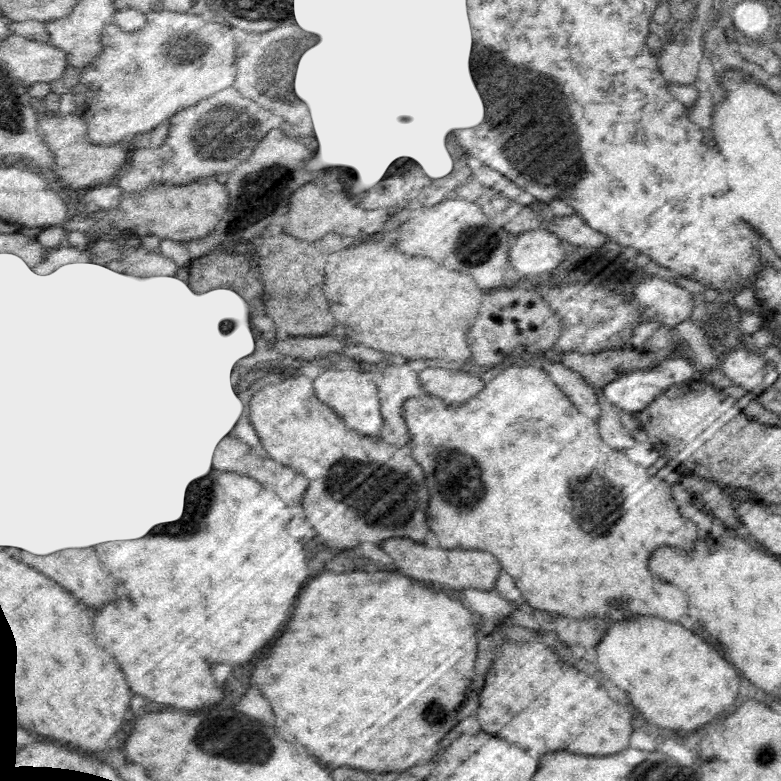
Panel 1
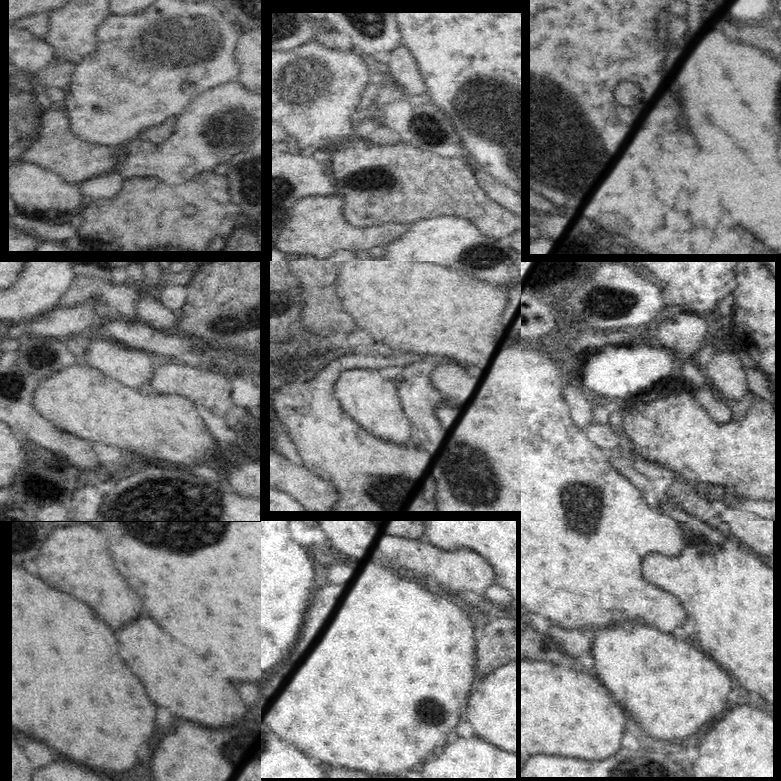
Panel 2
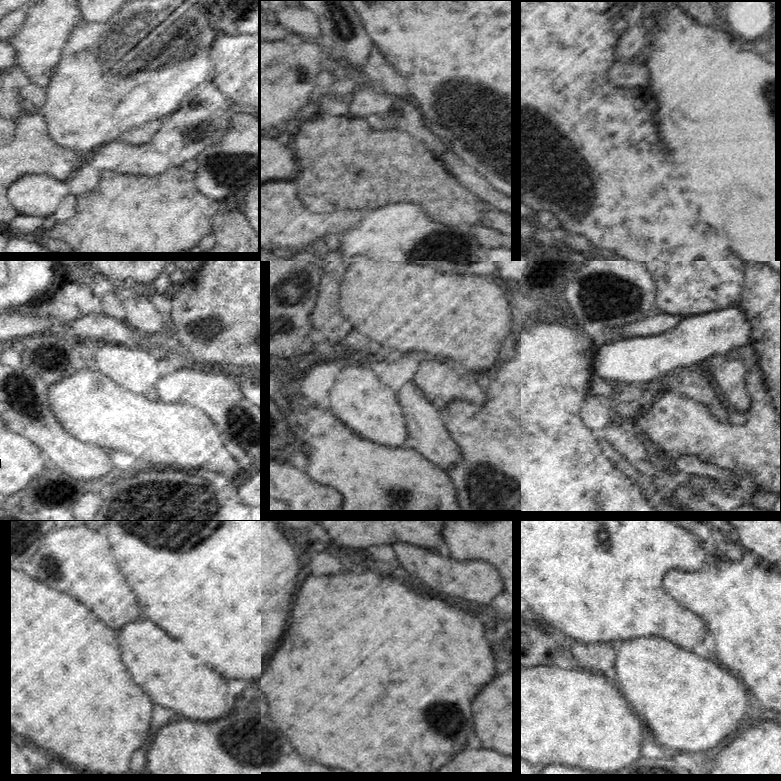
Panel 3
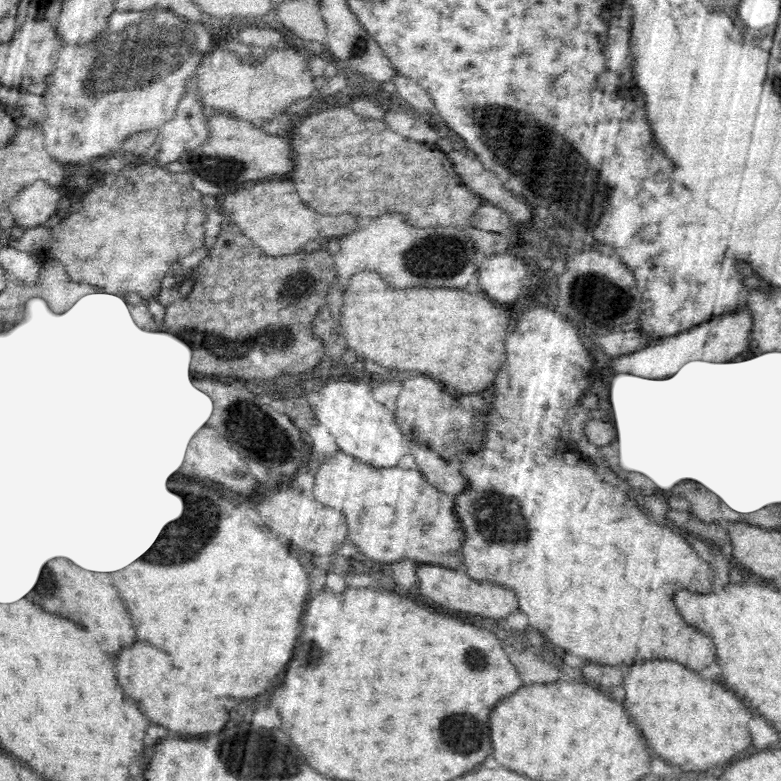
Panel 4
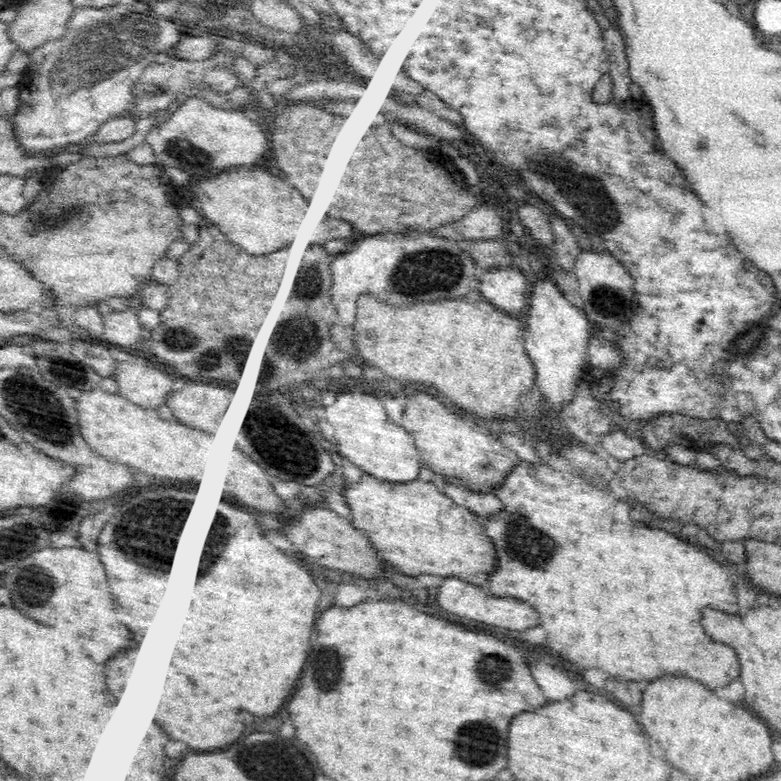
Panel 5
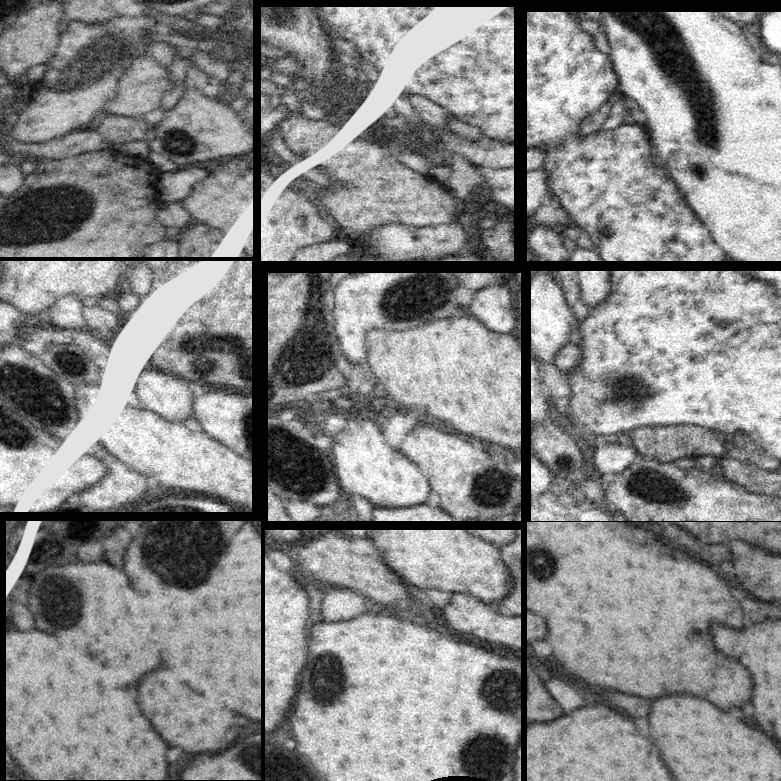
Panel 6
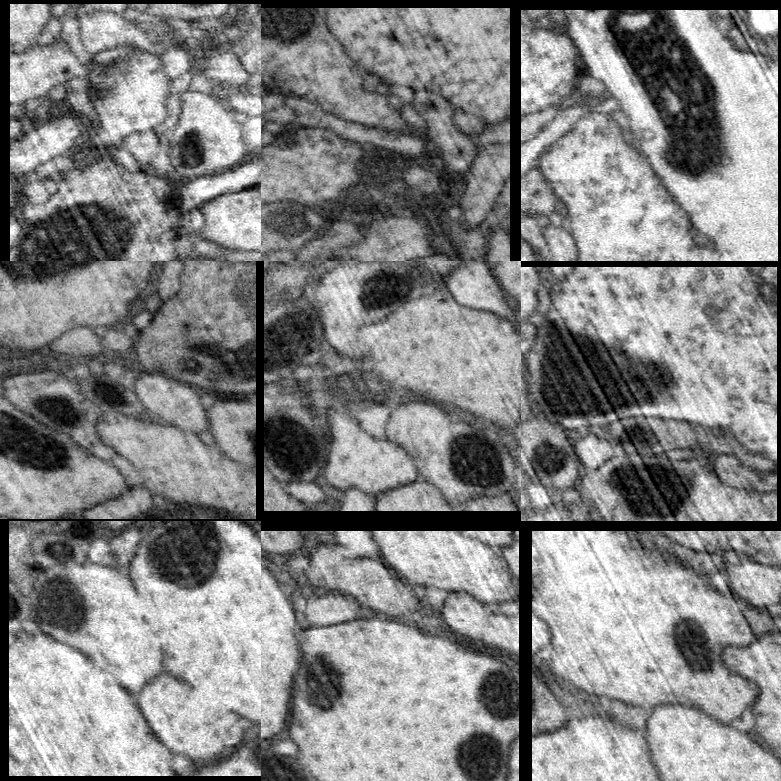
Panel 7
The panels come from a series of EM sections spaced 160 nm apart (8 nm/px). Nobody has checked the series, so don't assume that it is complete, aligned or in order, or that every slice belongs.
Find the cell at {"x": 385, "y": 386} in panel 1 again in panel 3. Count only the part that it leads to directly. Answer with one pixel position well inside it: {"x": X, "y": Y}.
{"x": 425, "y": 424}

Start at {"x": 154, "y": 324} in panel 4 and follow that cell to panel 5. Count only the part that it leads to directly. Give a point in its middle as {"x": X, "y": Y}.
{"x": 121, "y": 328}

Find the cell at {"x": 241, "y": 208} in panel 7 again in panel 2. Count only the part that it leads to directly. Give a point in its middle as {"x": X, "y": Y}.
{"x": 318, "y": 228}

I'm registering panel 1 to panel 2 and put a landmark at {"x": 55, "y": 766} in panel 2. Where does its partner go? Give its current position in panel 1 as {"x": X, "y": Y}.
{"x": 37, "y": 761}

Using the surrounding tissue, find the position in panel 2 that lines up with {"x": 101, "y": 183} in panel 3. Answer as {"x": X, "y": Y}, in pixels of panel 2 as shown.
{"x": 116, "y": 184}

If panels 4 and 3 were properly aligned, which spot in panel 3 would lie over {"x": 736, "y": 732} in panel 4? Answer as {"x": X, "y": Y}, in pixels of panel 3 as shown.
{"x": 735, "y": 724}

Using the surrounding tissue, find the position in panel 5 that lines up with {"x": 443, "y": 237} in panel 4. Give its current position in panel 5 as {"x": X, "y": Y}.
{"x": 453, "y": 242}

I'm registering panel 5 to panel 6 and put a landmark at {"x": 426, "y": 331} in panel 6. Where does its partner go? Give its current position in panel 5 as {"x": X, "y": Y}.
{"x": 423, "y": 318}

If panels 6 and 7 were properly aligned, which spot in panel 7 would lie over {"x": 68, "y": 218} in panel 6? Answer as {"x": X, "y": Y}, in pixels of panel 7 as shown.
{"x": 102, "y": 240}

